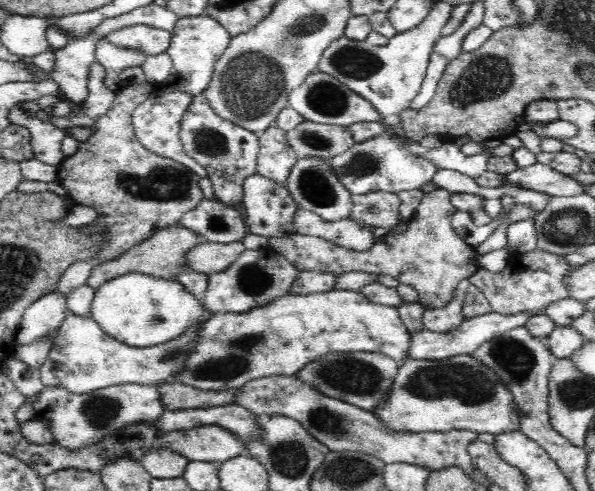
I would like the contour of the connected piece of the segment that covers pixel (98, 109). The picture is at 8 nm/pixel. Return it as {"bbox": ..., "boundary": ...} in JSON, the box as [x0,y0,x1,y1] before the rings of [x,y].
{"bbox":[22,61,116,129],"boundary":[[[93,61],[89,65],[89,77],[87,77],[88,95],[85,98],[85,115],[79,115],[79,117],[54,117],[49,119],[45,115],[45,111],[39,109],[39,105],[33,101],[22,102],[25,106],[25,110],[29,110],[29,116],[36,115],[45,118],[47,122],[55,124],[59,129],[65,128],[77,128],[79,125],[91,126],[97,117],[106,115],[107,111],[111,109],[113,100],[116,93],[113,90],[107,88],[104,83],[106,76],[106,69],[99,63],[99,61]]]}

